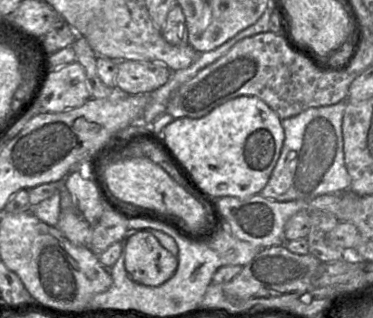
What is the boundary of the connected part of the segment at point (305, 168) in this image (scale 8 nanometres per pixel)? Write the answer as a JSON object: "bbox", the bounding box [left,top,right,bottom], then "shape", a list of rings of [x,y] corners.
{"bbox":[259,101,351,202],"shape":[[[347,101],[309,108],[282,120],[285,139],[279,159],[268,183],[259,193],[278,202],[311,200],[326,194],[341,194],[350,189],[351,177],[344,161],[342,122]]]}

